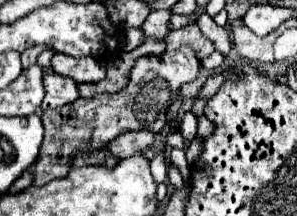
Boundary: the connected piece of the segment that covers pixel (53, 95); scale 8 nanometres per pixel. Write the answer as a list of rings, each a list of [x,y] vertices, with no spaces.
[[[47,71],[43,75],[43,85],[45,85],[45,99],[41,103],[43,109],[57,109],[67,103],[73,103],[79,97],[77,83],[53,71]]]

